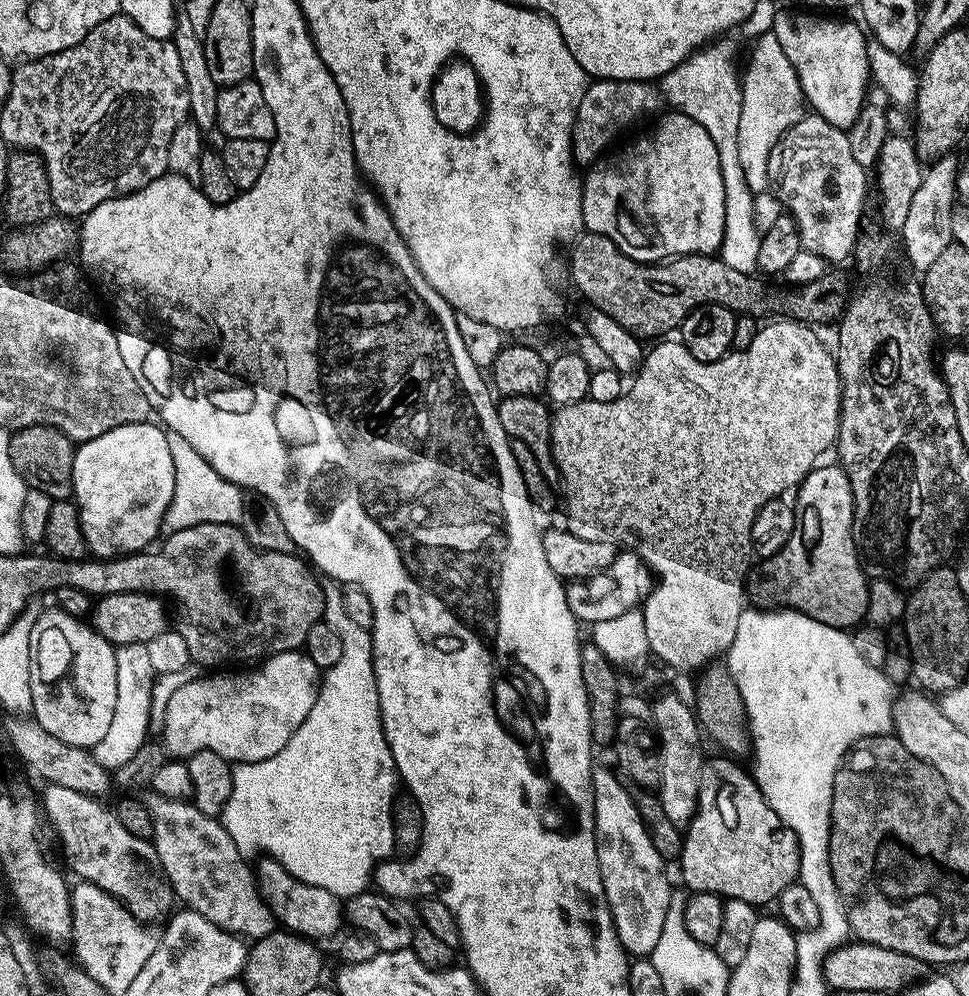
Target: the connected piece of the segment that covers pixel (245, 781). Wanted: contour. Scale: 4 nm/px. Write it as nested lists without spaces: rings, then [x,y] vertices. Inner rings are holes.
[[[328,578],[323,581],[324,586],[324,614],[323,623],[334,626],[342,638],[342,659],[334,666],[330,666],[323,673],[320,681],[320,690],[316,693],[319,701],[316,709],[312,712],[308,723],[303,724],[300,732],[296,734],[291,744],[280,756],[274,760],[268,760],[268,764],[256,764],[256,767],[240,768],[236,772],[236,790],[230,794],[222,813],[222,823],[226,834],[234,838],[234,846],[238,851],[243,852],[245,857],[252,858],[255,852],[264,852],[265,857],[278,861],[283,866],[285,873],[293,880],[300,880],[310,886],[318,886],[322,890],[330,890],[330,894],[341,898],[351,898],[360,892],[369,891],[373,883],[373,868],[381,862],[389,859],[394,852],[394,826],[392,825],[392,802],[397,795],[398,773],[396,763],[392,757],[390,746],[386,742],[384,727],[380,721],[380,703],[378,702],[378,682],[374,678],[374,658],[372,657],[372,633],[367,628],[358,626],[358,622],[353,622],[350,614],[346,614],[344,605],[344,588],[337,581]]]

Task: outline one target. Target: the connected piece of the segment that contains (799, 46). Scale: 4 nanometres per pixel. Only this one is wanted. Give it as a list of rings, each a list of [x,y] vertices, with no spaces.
[[[812,10],[799,11],[777,11],[772,31],[778,38],[778,46],[782,46],[786,58],[790,58],[790,66],[798,74],[807,107],[836,128],[851,129],[866,107],[864,95],[870,89],[869,37],[852,20],[835,20],[832,17],[835,15],[817,14]]]

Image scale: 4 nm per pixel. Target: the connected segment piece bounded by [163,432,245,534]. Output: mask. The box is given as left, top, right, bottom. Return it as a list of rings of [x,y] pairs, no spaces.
[[[168,432],[170,442],[170,458],[174,458],[174,498],[164,515],[165,533],[186,530],[199,524],[235,524],[239,525],[243,518],[245,493],[240,485],[222,478],[186,438],[177,432]]]

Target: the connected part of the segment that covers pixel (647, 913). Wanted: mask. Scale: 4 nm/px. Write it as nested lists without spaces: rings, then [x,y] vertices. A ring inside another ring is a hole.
[[[600,766],[593,767],[592,770],[598,866],[602,870],[602,886],[606,890],[606,902],[610,906],[620,945],[629,957],[648,958],[651,957],[654,946],[658,946],[662,922],[666,922],[666,910],[670,906],[674,888],[673,885],[668,885],[668,876],[664,873],[666,861],[660,857],[658,850],[654,850],[654,842],[650,842],[650,834],[646,834],[646,826],[642,826],[642,818],[638,818],[638,810],[634,802],[630,802],[630,794],[626,794],[624,780],[613,772]]]

